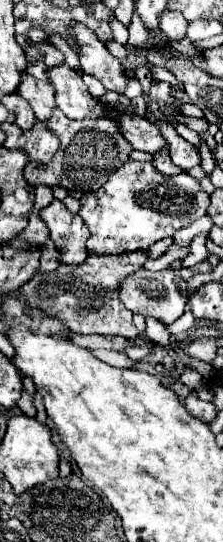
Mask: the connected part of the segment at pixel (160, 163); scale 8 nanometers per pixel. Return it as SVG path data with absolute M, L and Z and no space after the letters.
M162 149L160 153L154 153L154 169L162 175L172 175L172 173L180 173L180 169L176 169L168 157L168 149Z

